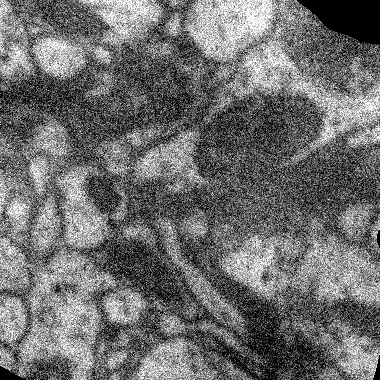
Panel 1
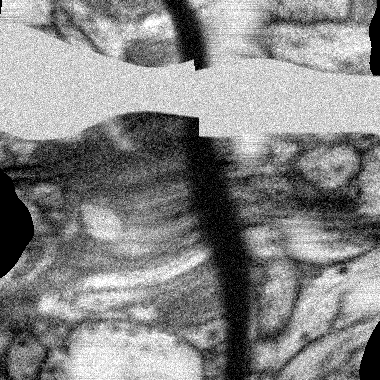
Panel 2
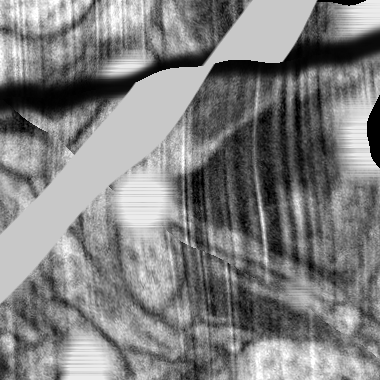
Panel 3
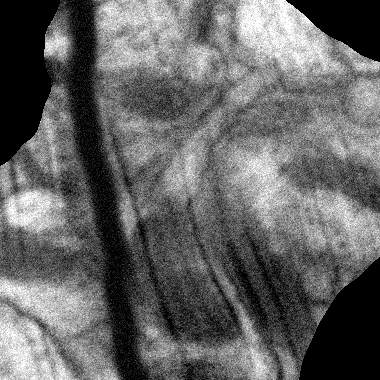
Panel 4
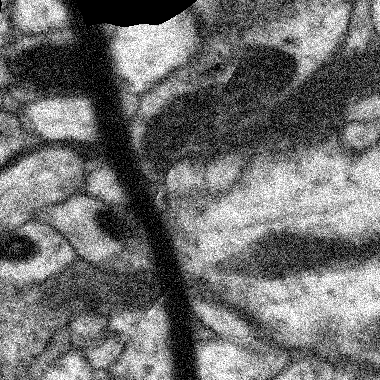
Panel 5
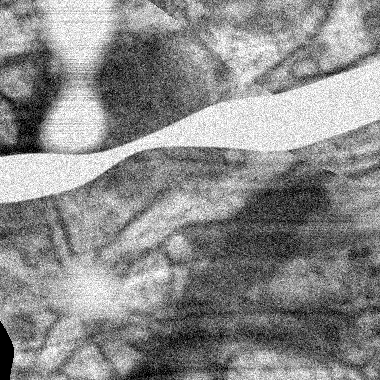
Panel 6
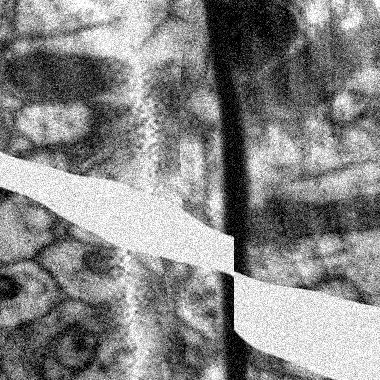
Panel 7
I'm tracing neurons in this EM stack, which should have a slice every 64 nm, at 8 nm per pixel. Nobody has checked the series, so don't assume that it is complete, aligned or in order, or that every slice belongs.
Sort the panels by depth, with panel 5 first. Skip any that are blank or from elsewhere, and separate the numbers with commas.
5, 7, 4, 1, 2, 3, 6

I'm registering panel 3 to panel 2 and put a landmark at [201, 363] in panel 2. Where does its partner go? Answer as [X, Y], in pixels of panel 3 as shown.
[235, 366]

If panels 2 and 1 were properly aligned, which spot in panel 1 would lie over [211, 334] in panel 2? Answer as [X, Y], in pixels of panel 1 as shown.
[151, 321]

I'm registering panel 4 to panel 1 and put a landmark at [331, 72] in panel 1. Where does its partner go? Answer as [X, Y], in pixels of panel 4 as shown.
[204, 372]

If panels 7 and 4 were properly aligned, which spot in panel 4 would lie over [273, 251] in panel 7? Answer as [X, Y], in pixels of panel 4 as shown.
[311, 131]

